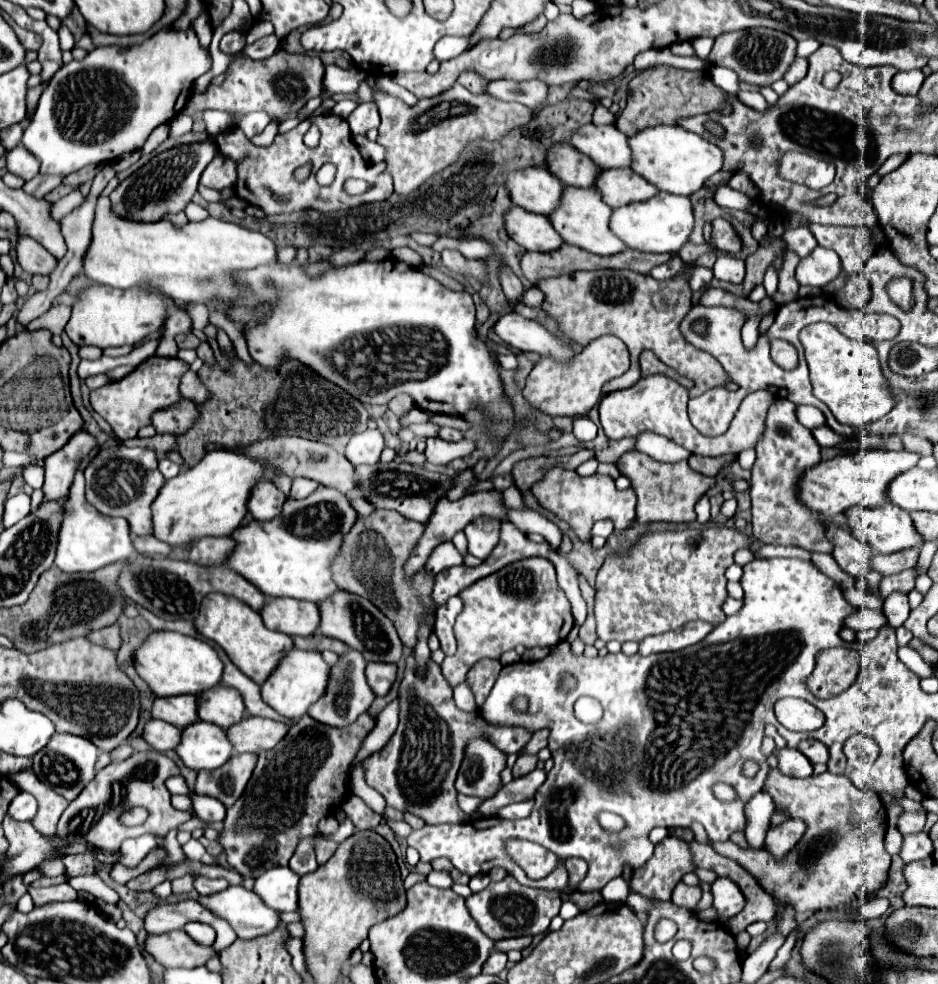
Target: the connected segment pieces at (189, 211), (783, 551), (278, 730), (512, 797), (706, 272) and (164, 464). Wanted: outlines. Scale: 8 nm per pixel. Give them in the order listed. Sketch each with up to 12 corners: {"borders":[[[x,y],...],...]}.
{"borders":[[[194,202],[184,208],[188,220],[204,220],[210,216]],[[762,546],[760,558],[810,560],[810,552],[796,546]],[[246,716],[226,736],[234,752],[272,750],[288,724]],[[544,770],[514,778],[478,808],[482,818],[510,802],[532,800]],[[696,266],[690,276],[692,290],[700,290],[712,280],[712,270]],[[168,458],[158,462],[162,476],[174,478],[180,472],[180,466]]]}

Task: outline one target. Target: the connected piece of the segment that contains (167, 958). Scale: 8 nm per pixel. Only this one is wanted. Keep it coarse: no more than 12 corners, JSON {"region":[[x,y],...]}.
{"region":[[184,930],[148,934],[144,948],[166,968],[204,966],[212,946]]}

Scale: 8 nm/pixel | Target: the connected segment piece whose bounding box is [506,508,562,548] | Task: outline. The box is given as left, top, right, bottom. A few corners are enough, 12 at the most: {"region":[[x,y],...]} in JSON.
{"region":[[508,508],[506,520],[524,534],[542,534],[560,548],[562,534],[542,514]]}

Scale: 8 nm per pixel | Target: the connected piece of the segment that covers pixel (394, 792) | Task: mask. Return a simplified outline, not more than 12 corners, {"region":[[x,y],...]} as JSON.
{"region":[[408,656],[400,722],[364,760],[386,806],[468,822],[454,788],[468,738],[530,736],[460,712],[440,666]]}

